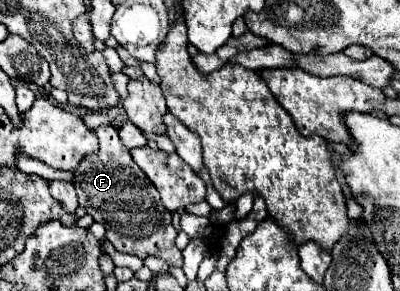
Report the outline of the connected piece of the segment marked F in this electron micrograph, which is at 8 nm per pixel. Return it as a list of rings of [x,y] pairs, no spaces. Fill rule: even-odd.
[[[101,126],[95,134],[99,138],[99,152],[83,158],[73,172],[73,186],[79,196],[79,206],[85,208],[95,222],[105,226],[107,240],[115,246],[115,250],[135,254],[139,258],[159,256],[171,266],[183,264],[183,254],[173,242],[177,232],[171,226],[171,212],[159,202],[159,192],[155,186],[133,162],[115,128]]]

